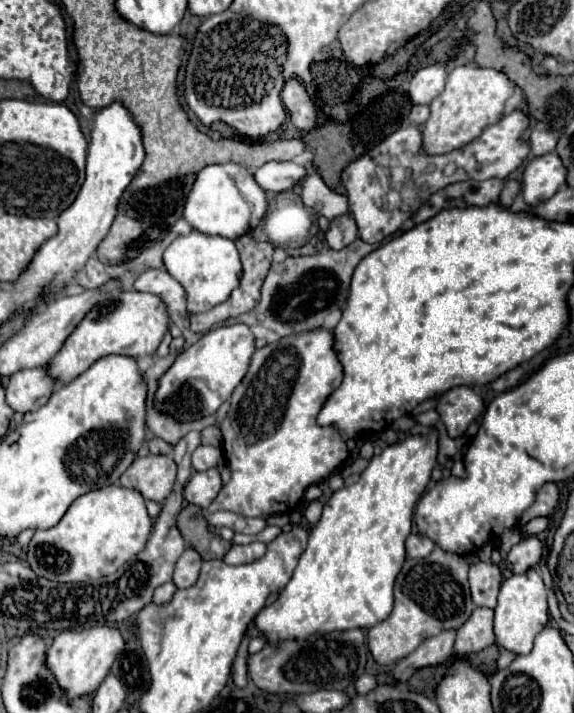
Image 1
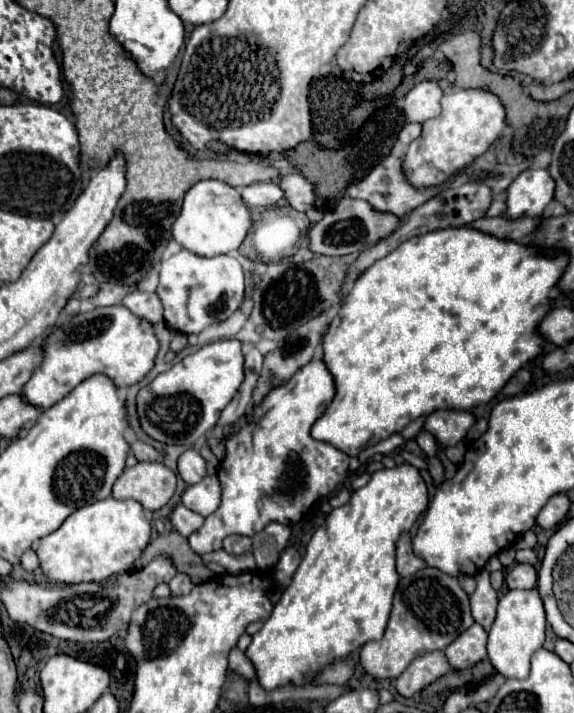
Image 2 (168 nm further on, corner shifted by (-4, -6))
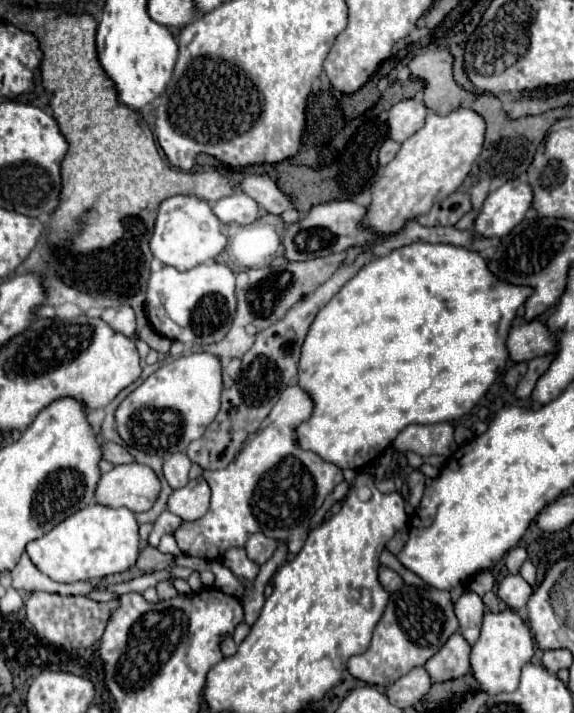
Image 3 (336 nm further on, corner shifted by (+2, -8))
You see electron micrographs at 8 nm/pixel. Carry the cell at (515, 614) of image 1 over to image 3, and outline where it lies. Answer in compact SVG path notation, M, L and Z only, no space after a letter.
M511 608L501 612L487 612L481 628L479 640L471 650L471 670L481 688L493 696L499 692L513 692L519 686L519 674L523 664L527 664L535 654L535 642L529 628L529 620Z

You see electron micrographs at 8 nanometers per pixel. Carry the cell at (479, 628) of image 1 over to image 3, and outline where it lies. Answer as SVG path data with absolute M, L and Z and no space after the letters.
M457 632L445 642L445 646L433 658L427 660L425 670L429 672L433 682L453 680L471 672L469 656L471 656L471 644L463 638L461 632Z

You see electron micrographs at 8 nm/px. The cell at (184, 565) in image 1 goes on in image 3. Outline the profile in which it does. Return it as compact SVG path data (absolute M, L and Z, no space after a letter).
M171 580L159 582L159 584L157 584L157 592L159 592L159 598L161 598L161 600L165 600L165 598L175 598L175 596L179 594L179 592L175 590L175 586L173 586Z

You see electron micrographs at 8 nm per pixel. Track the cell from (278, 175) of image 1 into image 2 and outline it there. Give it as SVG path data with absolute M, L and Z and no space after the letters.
M257 182L241 190L241 200L247 208L267 208L283 200L283 192L275 182Z

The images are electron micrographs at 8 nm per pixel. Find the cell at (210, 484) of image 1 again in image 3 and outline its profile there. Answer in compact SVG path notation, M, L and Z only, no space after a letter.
M199 476L191 480L187 486L173 490L173 494L169 496L167 508L179 518L193 522L209 510L209 500L211 500L211 488L205 482L205 478Z

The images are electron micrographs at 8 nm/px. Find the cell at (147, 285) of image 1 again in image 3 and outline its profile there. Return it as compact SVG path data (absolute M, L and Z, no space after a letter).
M121 304L117 308L107 308L101 318L113 326L117 332L125 334L125 336L133 336L135 328L137 328L137 316L135 310L129 304Z

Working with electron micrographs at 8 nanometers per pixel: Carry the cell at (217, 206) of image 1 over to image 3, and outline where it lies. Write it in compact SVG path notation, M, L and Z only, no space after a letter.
M171 196L159 206L155 234L151 238L153 256L177 270L189 270L197 264L213 260L227 246L223 222L213 214L207 200L197 196Z

